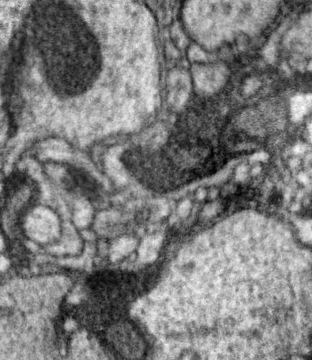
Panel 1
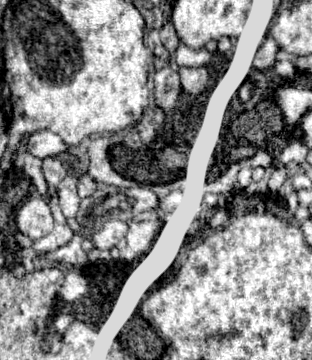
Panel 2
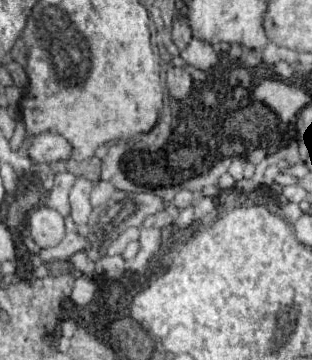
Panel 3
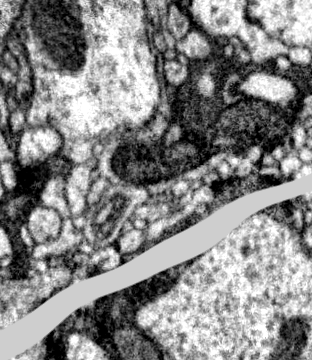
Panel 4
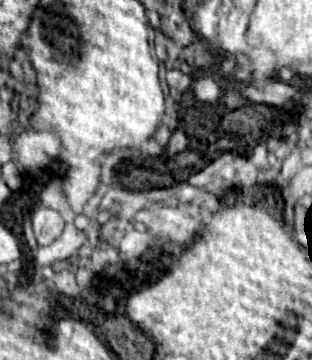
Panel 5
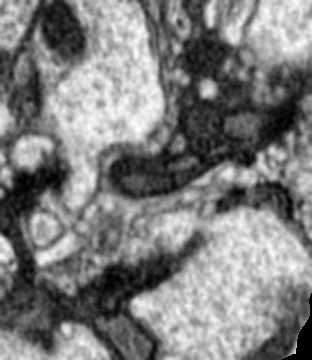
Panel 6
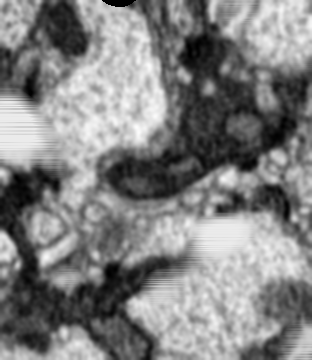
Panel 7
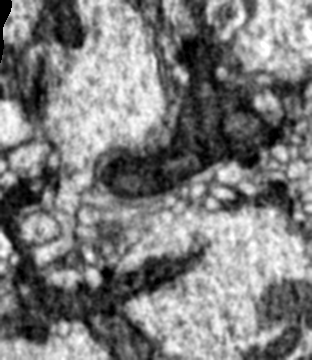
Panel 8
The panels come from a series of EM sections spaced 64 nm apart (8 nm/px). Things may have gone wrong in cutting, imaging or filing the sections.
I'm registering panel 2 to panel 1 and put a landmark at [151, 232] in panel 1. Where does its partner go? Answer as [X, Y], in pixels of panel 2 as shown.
[138, 220]

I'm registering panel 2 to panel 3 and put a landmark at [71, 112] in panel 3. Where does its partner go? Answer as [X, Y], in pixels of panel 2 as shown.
[56, 107]

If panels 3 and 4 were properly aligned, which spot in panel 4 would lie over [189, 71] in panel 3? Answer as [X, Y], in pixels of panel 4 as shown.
[185, 64]

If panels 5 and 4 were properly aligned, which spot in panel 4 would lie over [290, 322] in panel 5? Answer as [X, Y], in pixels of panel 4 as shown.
[296, 332]

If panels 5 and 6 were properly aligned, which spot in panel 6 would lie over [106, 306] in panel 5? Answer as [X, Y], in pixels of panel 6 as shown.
[107, 305]

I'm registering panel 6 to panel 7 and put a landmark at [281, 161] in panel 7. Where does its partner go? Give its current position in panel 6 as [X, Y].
[280, 156]

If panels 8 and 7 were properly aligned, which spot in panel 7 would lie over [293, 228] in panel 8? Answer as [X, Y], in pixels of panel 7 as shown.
[289, 231]

